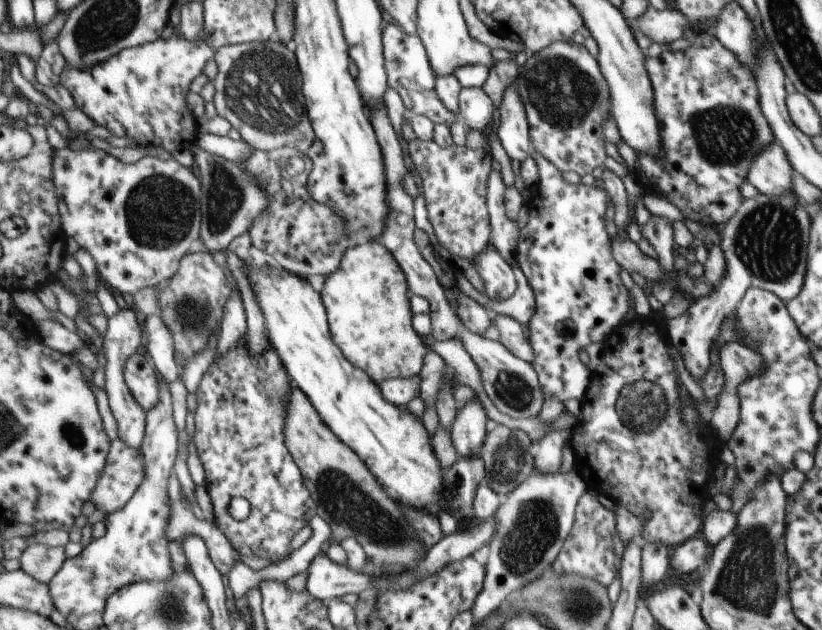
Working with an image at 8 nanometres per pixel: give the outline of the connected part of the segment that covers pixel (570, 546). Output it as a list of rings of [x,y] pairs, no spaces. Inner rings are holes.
[[[586,488],[584,494],[580,496],[575,508],[575,524],[556,558],[561,563],[561,572],[591,577],[607,587],[617,576],[618,564],[625,544],[617,534],[614,512],[602,507],[594,492],[595,490]]]

